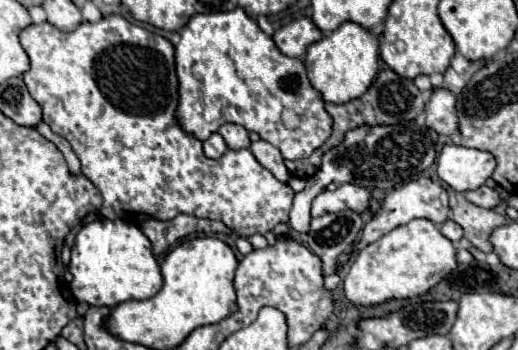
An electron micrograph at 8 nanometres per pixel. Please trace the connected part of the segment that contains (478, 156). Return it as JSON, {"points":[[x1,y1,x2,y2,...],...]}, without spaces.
{"points":[[446,144,436,164,438,176,456,192,480,188,496,168,496,160,490,152,456,144]]}

